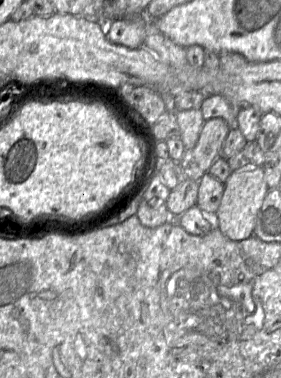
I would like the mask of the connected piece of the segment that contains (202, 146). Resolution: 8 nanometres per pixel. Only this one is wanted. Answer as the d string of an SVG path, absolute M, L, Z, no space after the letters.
M222 118L204 122L196 145L191 150L185 150L180 162L187 178L199 181L209 172L213 162L221 156L221 149L230 129L230 125Z

